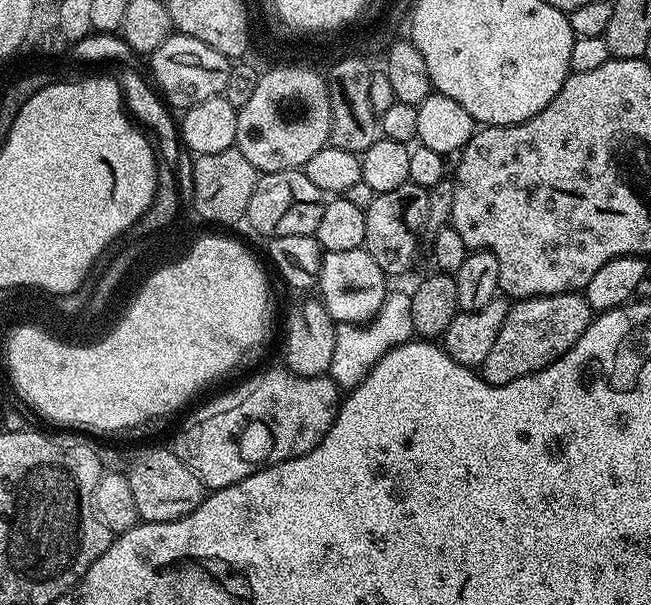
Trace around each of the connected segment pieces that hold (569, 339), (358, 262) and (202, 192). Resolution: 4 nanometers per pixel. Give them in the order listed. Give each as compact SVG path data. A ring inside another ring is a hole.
M563 292L549 296L532 296L529 300L517 300L509 307L506 322L502 330L498 330L498 338L494 338L494 346L490 346L490 354L486 354L486 362L478 369L488 384L505 384L514 382L523 376L534 374L546 366L550 366L562 354L566 354L582 338L582 334L592 325L594 313L586 298L580 292Z
M365 248L324 252L318 299L337 324L366 324L376 317L385 296L388 295L390 285L387 282L389 283L386 274L378 266L378 262L370 258Z
M234 146L226 150L218 150L218 154L196 156L192 164L192 208L204 220L212 224L236 224L245 219L250 206L250 194L254 194L254 186L258 173L250 162L246 162L246 154L242 154Z

